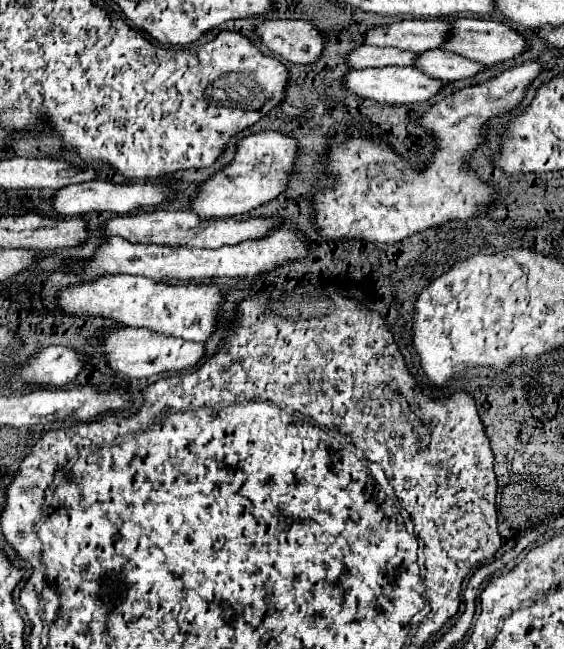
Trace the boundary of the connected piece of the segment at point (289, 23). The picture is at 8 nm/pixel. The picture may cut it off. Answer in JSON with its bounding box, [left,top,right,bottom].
[254,19,324,63]

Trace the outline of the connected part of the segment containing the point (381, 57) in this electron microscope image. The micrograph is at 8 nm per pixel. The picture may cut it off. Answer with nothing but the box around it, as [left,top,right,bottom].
[344,45,414,69]

